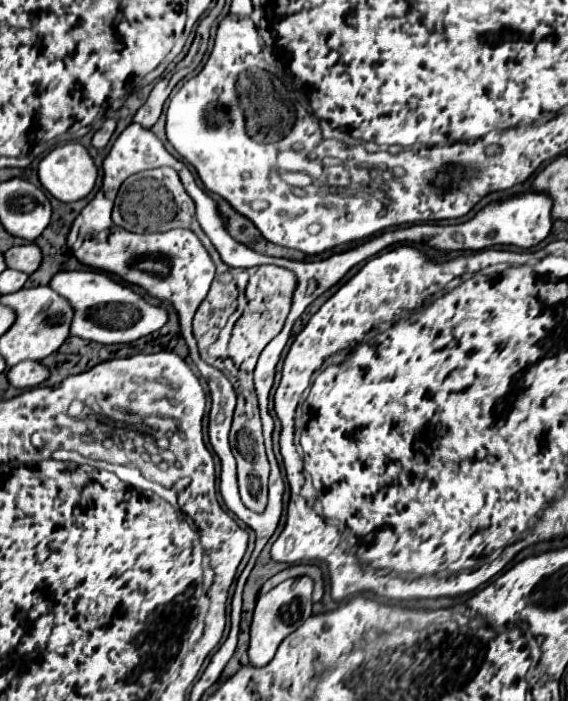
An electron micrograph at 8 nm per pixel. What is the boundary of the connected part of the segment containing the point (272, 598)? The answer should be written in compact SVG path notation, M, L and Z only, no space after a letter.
M299 577L299 579L289 579L271 589L267 595L261 595L257 599L257 607L253 613L253 623L251 623L251 643L249 643L249 663L253 667L265 667L279 643L291 635L305 619L311 617L311 591L313 591L313 581L309 577Z

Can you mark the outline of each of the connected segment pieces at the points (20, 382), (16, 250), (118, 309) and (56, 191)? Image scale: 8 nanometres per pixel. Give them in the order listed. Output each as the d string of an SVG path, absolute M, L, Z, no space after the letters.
M23 361L15 367L11 367L7 371L7 379L13 387L17 389L31 389L37 387L39 383L43 383L49 377L49 369L41 363L33 363L33 361Z
M35 243L11 247L3 253L3 257L5 257L5 263L9 269L17 269L27 275L31 275L41 265L41 251L37 249Z
M61 271L55 273L49 287L65 297L73 309L71 335L97 341L103 345L129 343L139 337L145 337L167 323L167 311L163 307L149 305L127 285L113 281L101 271Z
M67 143L67 145L59 145L55 149L51 149L39 163L39 169L37 169L37 175L39 175L39 181L41 185L59 201L79 201L83 197L89 195L89 191L93 189L95 185L95 179L97 179L97 169L95 169L95 163L91 159L91 155L87 153L87 149L79 143Z

